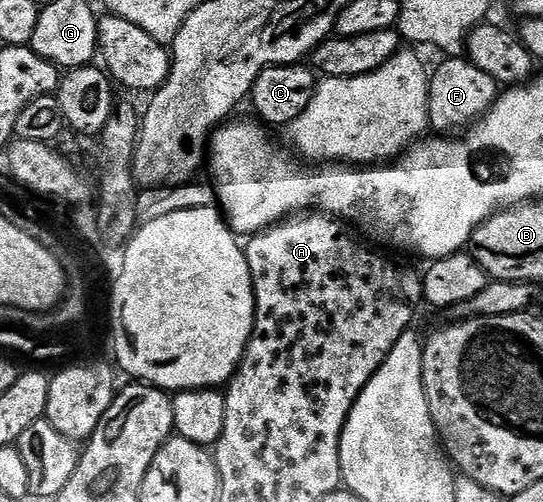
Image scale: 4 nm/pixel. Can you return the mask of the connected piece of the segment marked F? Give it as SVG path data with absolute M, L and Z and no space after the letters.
M466 56L443 59L429 77L429 115L430 128L439 135L451 135L466 130L483 117L499 96L501 86L481 67L477 67Z

